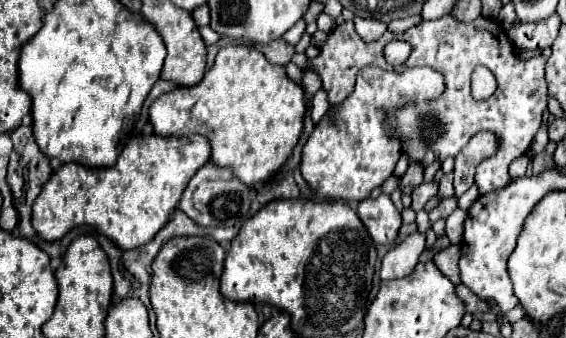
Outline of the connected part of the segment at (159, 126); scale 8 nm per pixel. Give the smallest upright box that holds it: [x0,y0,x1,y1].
[150,45,304,187]

